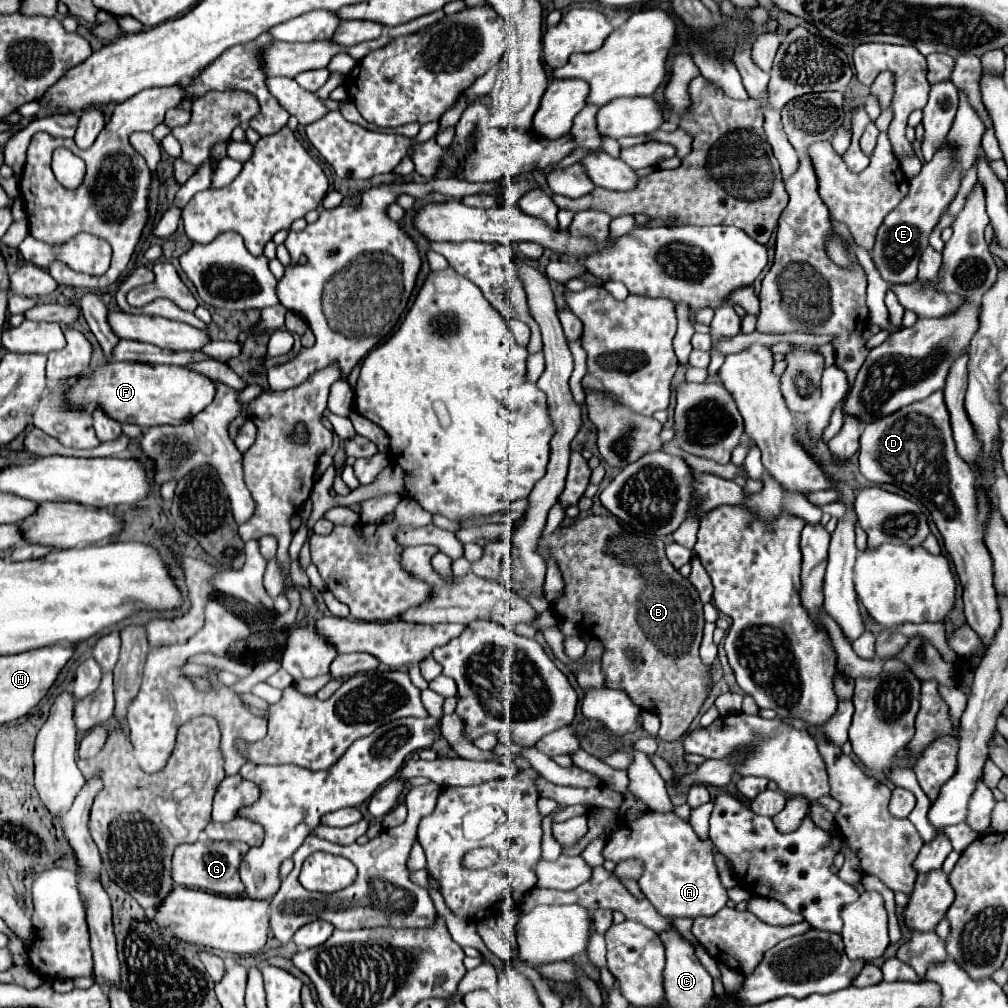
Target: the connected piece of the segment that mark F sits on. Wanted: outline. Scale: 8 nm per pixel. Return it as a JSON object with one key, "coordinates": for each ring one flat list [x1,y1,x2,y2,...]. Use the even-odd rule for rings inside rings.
{"coordinates":[[113,361,109,367,89,367,85,377,67,391,67,399,75,407,87,407,91,401,101,403,107,415,119,423,135,423,143,429,155,425,181,425,203,411,215,397,215,383,187,367,177,365,145,365,133,361]]}

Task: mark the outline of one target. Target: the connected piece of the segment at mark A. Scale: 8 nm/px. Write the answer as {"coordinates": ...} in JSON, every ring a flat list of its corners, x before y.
{"coordinates":[[645,811,641,819,619,823,617,829,607,837,603,857,621,863,625,859,639,859,643,863,643,875,639,877,639,887,643,895,657,907,657,911,663,917,711,917,727,903,727,891,719,881,719,873,713,861,713,843,707,839,699,839,693,831,691,823,687,819,677,817,675,813,657,813,657,811]]}

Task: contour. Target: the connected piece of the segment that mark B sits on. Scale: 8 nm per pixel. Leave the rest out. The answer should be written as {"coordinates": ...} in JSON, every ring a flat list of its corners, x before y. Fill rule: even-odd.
{"coordinates":[[587,515,569,527,561,527,551,535,541,537,537,551,555,559,565,581,563,595,553,605,555,615,573,621,581,631,593,635,603,645,601,661,607,685,613,689,625,689,637,707,657,713,661,719,661,739,679,739,709,697,711,667,699,657,705,623,703,603,691,581,681,577,681,573,667,561,665,543,657,537,627,531,613,515],[627,649,633,649,641,663,633,663]]}

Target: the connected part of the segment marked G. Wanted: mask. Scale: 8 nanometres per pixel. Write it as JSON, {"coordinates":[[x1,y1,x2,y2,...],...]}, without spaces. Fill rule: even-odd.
{"coordinates":[[197,841,191,845,179,845,173,855,173,881,183,887,201,889,217,895,243,895,243,883,239,879,239,863,249,851,247,843,227,841]]}

